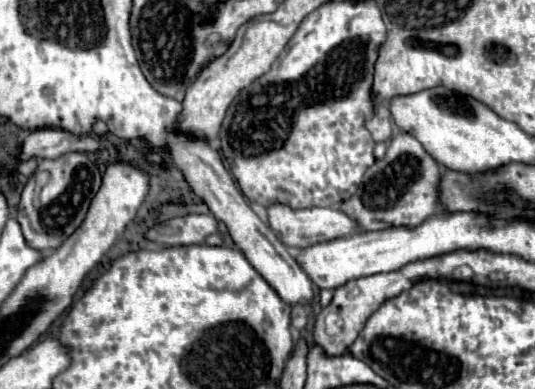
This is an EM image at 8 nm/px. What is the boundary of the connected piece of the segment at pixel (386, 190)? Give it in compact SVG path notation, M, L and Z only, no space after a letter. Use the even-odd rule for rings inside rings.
M398 133L390 141L384 159L376 161L366 171L360 189L350 199L340 203L340 211L354 219L360 231L378 231L388 225L406 225L412 229L426 221L430 215L434 215L438 207L438 181L438 163L412 135Z

